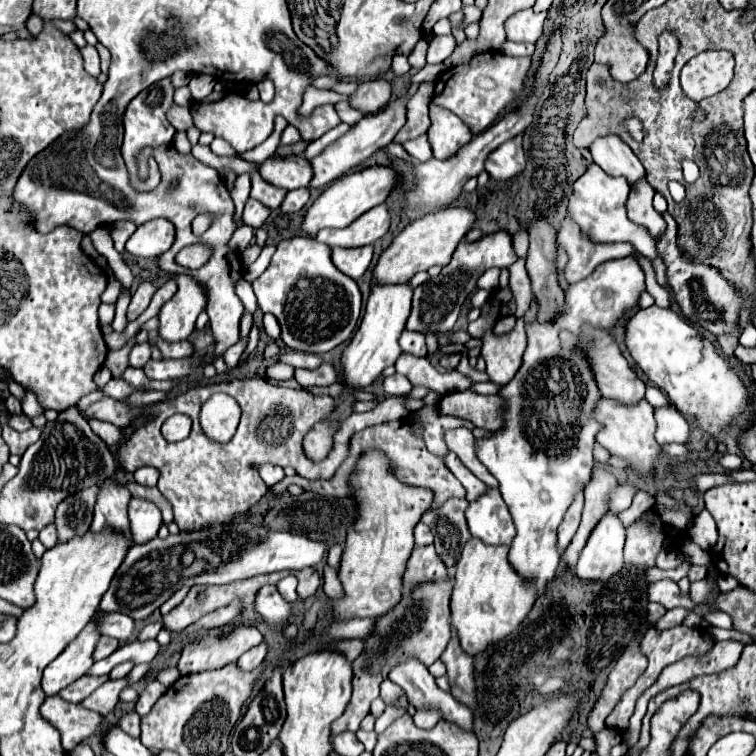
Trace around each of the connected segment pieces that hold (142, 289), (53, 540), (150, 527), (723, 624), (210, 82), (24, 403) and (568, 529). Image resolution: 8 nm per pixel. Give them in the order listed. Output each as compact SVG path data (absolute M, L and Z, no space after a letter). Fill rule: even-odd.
M141 282L139 284L139 288L131 296L131 304L129 304L129 310L127 310L127 320L137 320L143 314L143 310L151 302L153 292L155 292L155 288L153 288L151 282Z
M53 524L45 526L45 530L39 532L39 540L43 542L45 548L53 548L53 546L57 544L57 532L55 532L55 526L53 526Z
M131 498L129 522L131 522L133 540L137 544L143 544L143 542L149 542L151 538L155 538L159 526L163 524L159 508L153 506L153 502L141 500L141 498Z
M715 610L715 612L707 614L705 620L711 626L717 626L717 628L733 628L733 618L727 612L723 612L723 610Z
M193 76L191 82L189 82L193 100L195 102L205 100L213 92L213 86L215 86L215 78L213 76Z
M27 390L25 391L25 396L21 401L21 406L23 413L29 418L34 418L44 412L43 408L41 408L38 403L36 396Z
M577 494L573 504L569 506L569 510L565 512L561 526L559 526L559 534L557 534L559 536L559 540L557 540L559 552L563 552L569 546L571 538L575 536L575 530L577 530L579 520L581 520L581 510L583 510L583 494Z

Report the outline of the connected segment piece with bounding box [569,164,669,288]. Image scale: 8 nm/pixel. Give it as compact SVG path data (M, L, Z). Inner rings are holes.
M591 164L587 168L587 172L573 184L573 194L569 200L569 216L581 228L581 234L595 244L599 244L599 242L623 242L623 240L631 242L639 254L643 254L645 258L651 260L657 282L663 288L669 288L669 282L665 276L665 264L659 260L655 242L651 240L647 230L643 230L641 226L633 224L627 218L627 208L625 208L627 196L629 196L629 184L625 178L607 176L597 164Z

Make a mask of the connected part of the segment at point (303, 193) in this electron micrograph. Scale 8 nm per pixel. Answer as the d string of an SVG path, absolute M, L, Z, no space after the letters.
M299 188L299 190L291 190L287 192L283 204L281 204L281 212L283 214L291 214L291 212L297 212L301 210L305 204L309 202L309 190L307 188Z

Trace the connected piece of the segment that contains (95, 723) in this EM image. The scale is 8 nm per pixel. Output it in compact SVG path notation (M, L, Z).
M51 696L41 704L41 716L53 726L57 726L63 740L63 748L67 752L73 750L85 738L89 738L103 724L103 716L83 708L81 704L65 702L59 696Z

